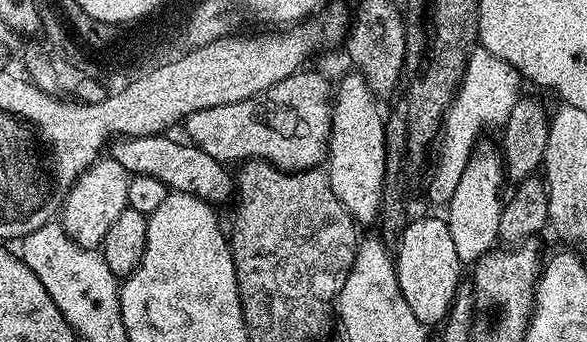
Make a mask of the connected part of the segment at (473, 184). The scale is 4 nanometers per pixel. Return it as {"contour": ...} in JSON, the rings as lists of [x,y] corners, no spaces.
{"contour":[[[476,148],[465,167],[465,175],[462,177],[457,191],[448,202],[449,209],[447,213],[445,212],[447,226],[453,235],[453,247],[457,247],[457,255],[460,262],[467,263],[468,261],[468,263],[474,263],[480,261],[487,253],[492,252],[496,248],[499,238],[499,224],[501,223],[501,215],[503,214],[503,206],[505,204],[503,181],[505,182],[505,160],[502,152],[498,148]]]}

